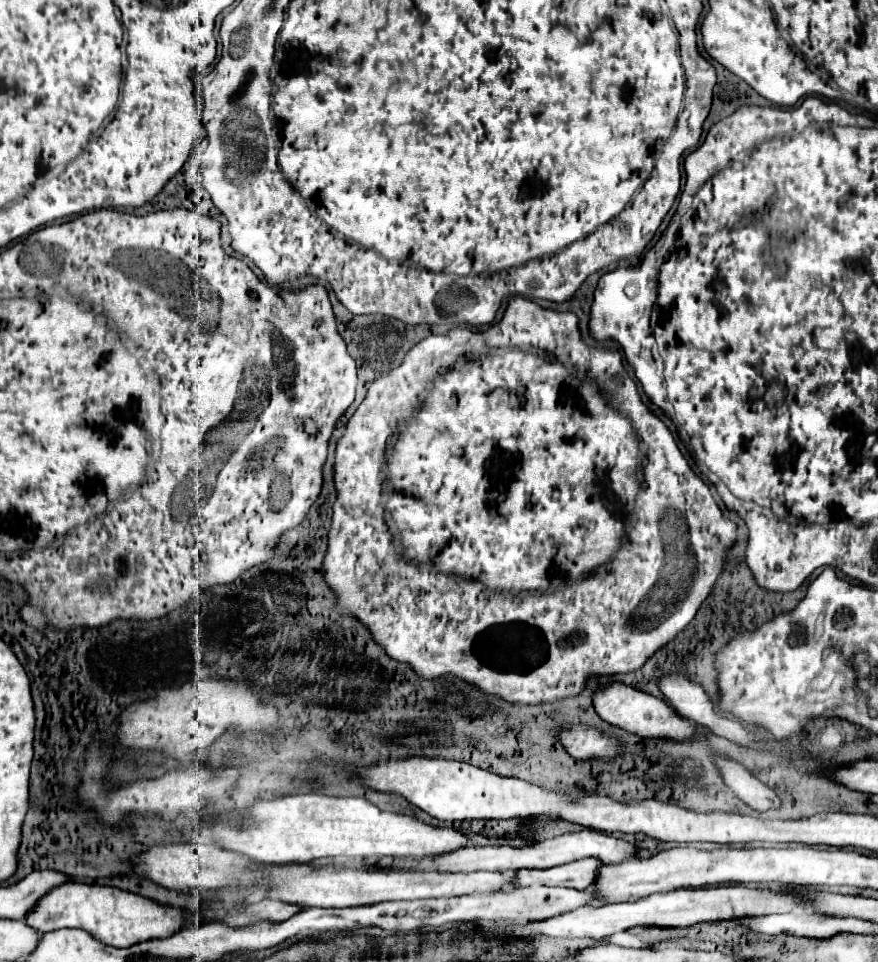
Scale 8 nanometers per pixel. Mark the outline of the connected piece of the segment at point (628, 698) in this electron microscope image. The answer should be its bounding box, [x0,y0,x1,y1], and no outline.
[594,683,696,739]

